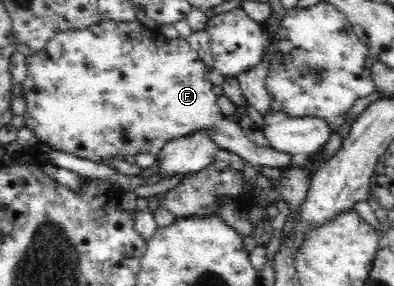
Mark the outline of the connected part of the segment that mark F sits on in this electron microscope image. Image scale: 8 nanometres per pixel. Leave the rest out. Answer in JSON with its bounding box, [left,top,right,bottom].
[21,18,296,171]

